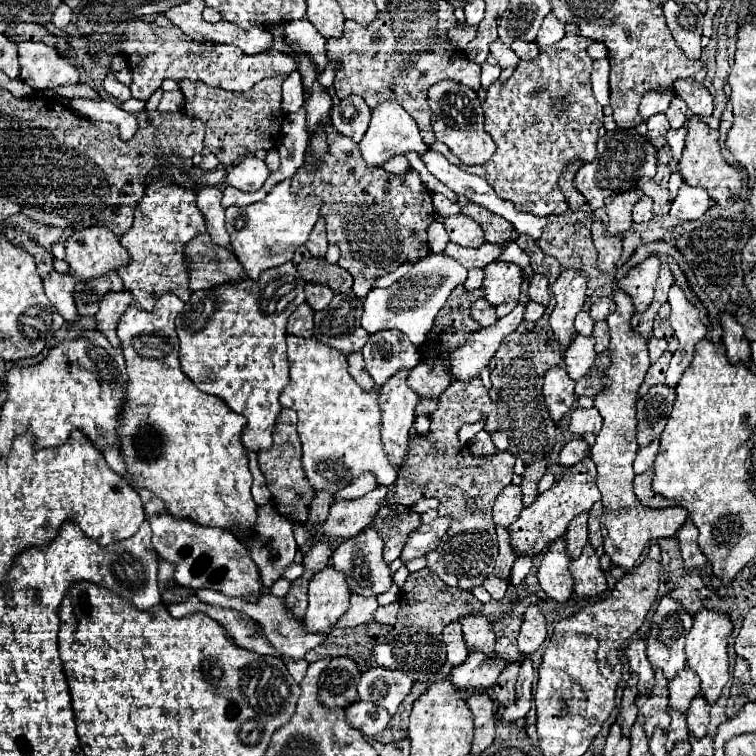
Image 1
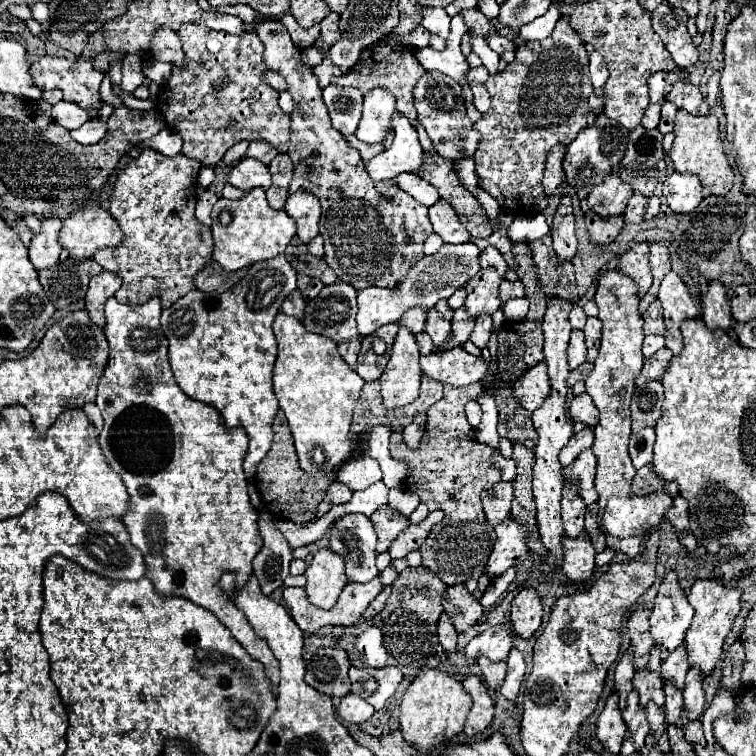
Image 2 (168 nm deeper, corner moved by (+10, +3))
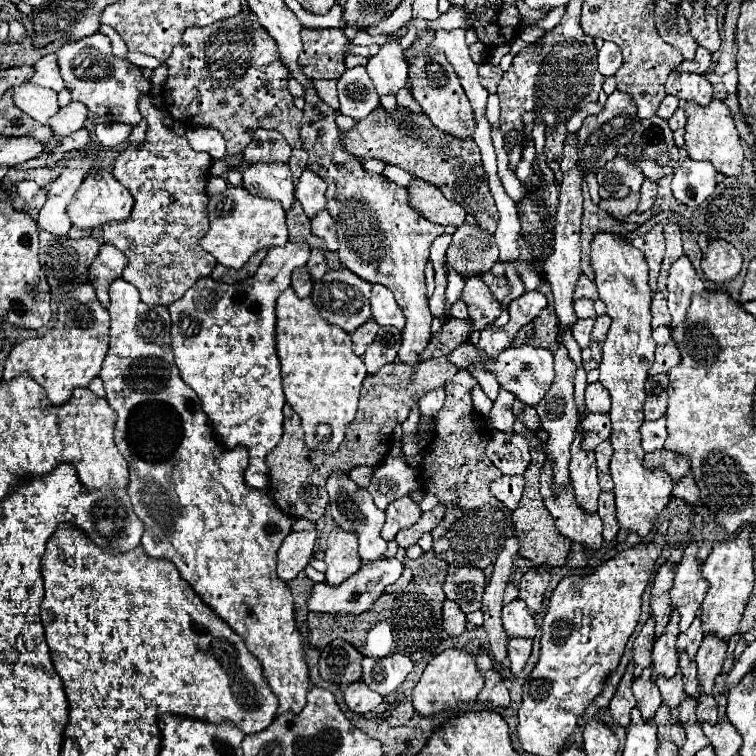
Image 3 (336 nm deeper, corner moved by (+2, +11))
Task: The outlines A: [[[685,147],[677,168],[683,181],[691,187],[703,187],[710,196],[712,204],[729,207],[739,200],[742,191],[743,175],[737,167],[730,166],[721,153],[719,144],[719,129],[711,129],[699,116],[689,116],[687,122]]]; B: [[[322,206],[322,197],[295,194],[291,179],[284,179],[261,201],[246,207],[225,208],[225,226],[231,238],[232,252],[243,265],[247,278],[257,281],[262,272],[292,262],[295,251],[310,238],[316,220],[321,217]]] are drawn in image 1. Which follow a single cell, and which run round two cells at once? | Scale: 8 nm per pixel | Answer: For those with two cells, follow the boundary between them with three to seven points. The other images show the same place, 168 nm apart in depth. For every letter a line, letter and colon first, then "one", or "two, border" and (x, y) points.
A: one
B: one

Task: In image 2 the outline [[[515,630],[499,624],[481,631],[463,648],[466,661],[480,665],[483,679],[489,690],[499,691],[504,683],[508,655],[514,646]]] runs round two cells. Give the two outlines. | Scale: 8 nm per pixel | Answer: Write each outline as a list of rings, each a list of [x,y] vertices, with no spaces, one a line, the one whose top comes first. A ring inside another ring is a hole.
[[[499,624],[481,631],[463,648],[466,661],[477,662],[484,655],[494,662],[505,661],[514,646],[515,630],[511,626]]]
[[[481,655],[478,657],[477,663],[480,665],[482,676],[485,680],[485,684],[487,684],[487,688],[489,690],[499,691],[499,688],[501,688],[506,677],[506,661],[494,662],[489,660],[488,657]]]

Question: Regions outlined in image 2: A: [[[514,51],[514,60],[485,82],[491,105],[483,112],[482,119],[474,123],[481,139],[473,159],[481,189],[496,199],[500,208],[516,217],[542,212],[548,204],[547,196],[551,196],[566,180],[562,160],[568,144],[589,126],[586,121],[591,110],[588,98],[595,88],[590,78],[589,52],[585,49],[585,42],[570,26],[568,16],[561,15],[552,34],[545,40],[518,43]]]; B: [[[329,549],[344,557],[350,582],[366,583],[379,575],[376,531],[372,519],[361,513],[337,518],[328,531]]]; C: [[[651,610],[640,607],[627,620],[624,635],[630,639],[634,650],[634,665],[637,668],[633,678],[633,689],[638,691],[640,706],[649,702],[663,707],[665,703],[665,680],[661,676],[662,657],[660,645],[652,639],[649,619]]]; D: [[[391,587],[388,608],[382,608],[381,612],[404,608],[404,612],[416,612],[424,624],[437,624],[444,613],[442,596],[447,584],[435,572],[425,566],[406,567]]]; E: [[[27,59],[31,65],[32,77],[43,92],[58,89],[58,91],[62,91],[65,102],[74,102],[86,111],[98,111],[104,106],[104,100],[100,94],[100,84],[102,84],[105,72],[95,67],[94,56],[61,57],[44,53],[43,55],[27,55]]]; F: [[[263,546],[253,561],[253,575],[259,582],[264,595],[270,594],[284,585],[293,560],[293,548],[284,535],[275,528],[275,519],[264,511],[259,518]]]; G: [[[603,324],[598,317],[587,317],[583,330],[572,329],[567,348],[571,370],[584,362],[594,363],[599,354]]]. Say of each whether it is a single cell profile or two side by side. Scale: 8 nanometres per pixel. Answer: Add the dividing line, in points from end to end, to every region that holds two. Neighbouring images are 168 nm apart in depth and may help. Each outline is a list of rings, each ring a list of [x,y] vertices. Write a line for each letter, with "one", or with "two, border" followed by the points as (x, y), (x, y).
A: two, border (566, 146), (563, 143), (557, 143), (545, 157), (541, 187), (547, 195)
B: one
C: two, border (654, 642), (650, 648), (645, 666), (637, 670)
D: one
E: one
F: one
G: two, border (583, 330), (585, 345), (587, 360)

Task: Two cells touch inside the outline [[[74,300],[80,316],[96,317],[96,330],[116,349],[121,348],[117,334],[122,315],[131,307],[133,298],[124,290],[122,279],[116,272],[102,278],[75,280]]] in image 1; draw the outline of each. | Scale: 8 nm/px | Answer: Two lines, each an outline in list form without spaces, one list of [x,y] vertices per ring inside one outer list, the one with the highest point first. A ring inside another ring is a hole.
[[[116,272],[104,275],[102,278],[75,280],[74,300],[80,316],[94,317],[100,307],[102,299],[107,293],[123,291],[122,279]]]
[[[118,291],[117,293],[107,293],[100,303],[100,307],[95,315],[96,330],[104,334],[104,337],[116,349],[121,348],[121,342],[117,334],[117,327],[120,324],[122,315],[131,307],[133,298],[129,291]]]

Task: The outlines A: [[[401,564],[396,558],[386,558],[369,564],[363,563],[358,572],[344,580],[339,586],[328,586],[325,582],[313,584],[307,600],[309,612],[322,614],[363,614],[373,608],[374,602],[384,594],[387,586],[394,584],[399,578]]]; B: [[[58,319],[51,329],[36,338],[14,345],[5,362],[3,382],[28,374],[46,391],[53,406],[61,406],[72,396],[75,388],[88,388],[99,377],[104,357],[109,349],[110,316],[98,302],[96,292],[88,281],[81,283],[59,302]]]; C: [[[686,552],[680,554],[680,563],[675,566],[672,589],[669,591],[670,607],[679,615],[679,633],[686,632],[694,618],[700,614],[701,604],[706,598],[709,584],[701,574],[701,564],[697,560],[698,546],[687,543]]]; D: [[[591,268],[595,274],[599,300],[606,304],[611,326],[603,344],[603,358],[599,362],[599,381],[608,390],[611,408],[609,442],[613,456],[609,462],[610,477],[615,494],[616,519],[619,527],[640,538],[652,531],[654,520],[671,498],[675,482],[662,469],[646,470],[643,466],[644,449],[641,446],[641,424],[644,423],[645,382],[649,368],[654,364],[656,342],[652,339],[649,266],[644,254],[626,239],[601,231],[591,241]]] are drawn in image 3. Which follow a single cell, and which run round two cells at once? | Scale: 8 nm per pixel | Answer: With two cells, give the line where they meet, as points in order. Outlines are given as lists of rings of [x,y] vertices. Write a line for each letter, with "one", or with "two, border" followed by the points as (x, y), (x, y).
A: one
B: one
C: one
D: one

